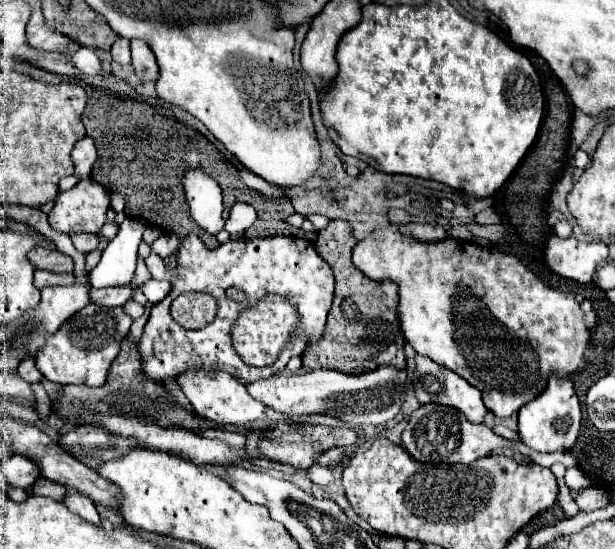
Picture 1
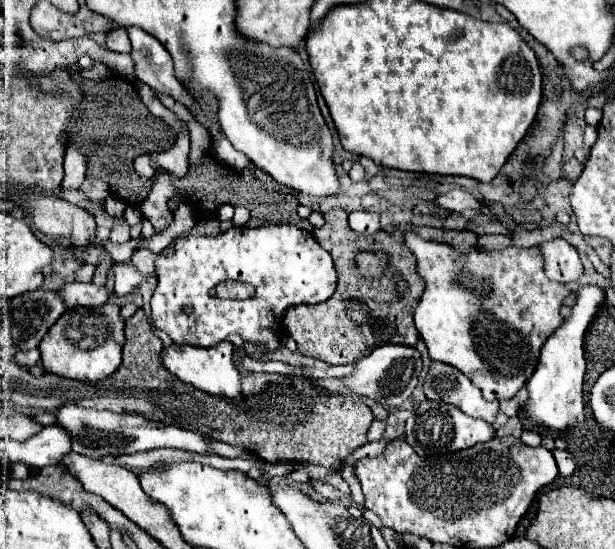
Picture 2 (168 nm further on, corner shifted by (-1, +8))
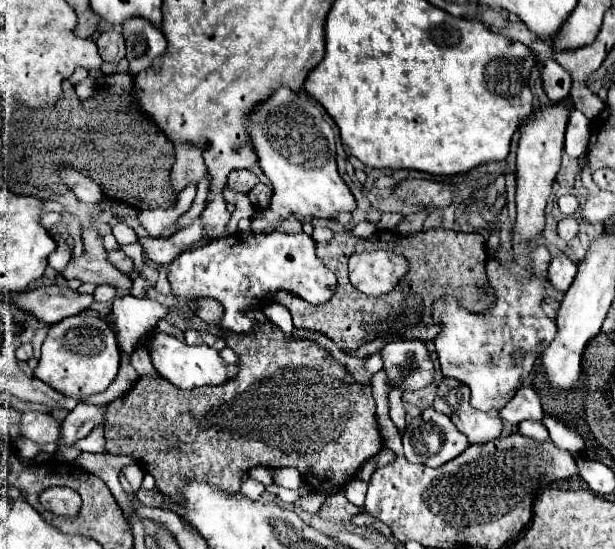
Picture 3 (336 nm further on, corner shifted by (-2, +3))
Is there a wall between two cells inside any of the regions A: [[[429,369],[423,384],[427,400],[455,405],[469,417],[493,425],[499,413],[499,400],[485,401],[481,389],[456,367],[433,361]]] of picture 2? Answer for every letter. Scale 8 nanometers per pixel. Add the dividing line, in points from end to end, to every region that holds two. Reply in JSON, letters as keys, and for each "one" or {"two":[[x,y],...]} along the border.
{"A":"one"}

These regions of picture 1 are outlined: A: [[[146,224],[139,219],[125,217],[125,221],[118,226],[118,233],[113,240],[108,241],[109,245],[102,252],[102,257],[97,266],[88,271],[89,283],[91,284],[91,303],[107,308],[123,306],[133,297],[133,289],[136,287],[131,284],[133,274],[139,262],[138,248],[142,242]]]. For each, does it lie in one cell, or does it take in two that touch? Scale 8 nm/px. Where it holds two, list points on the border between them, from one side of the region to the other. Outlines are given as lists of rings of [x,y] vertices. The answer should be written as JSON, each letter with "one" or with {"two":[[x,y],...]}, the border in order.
{"A":{"two":[[130,284],[111,286],[92,288]]}}

